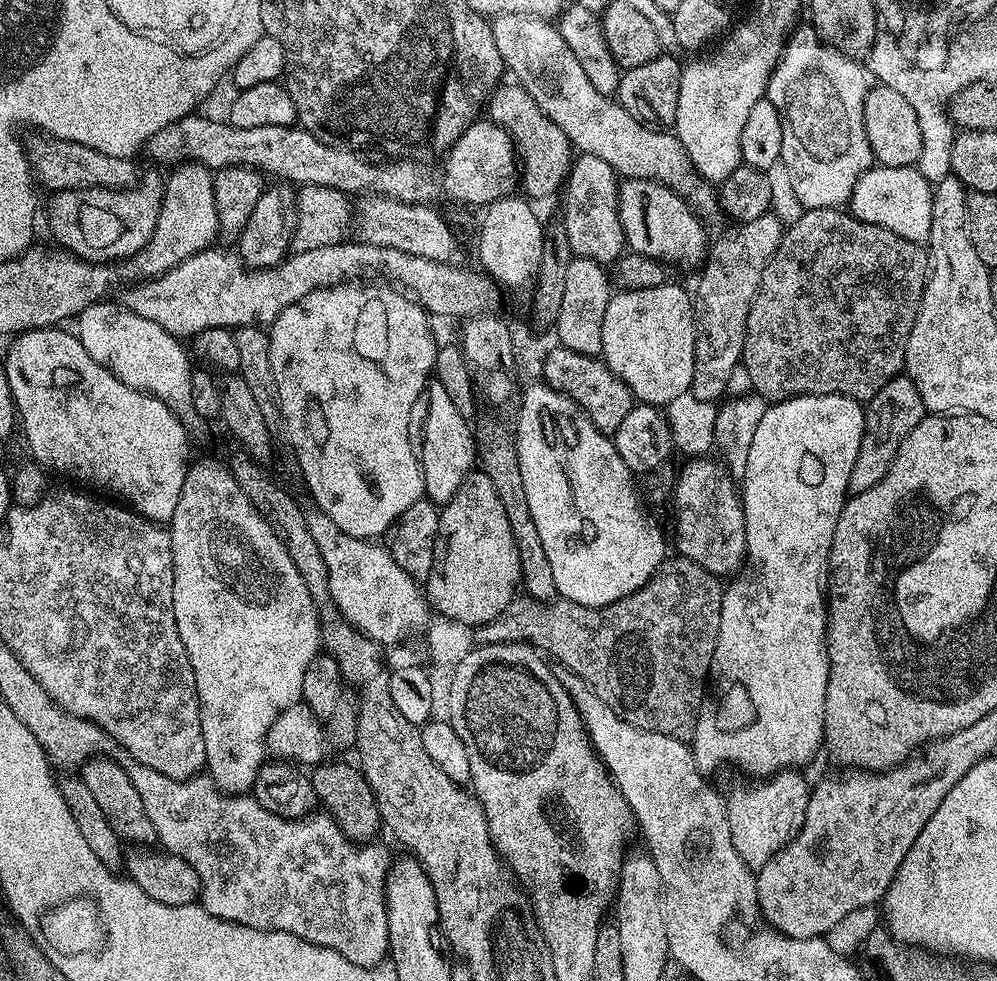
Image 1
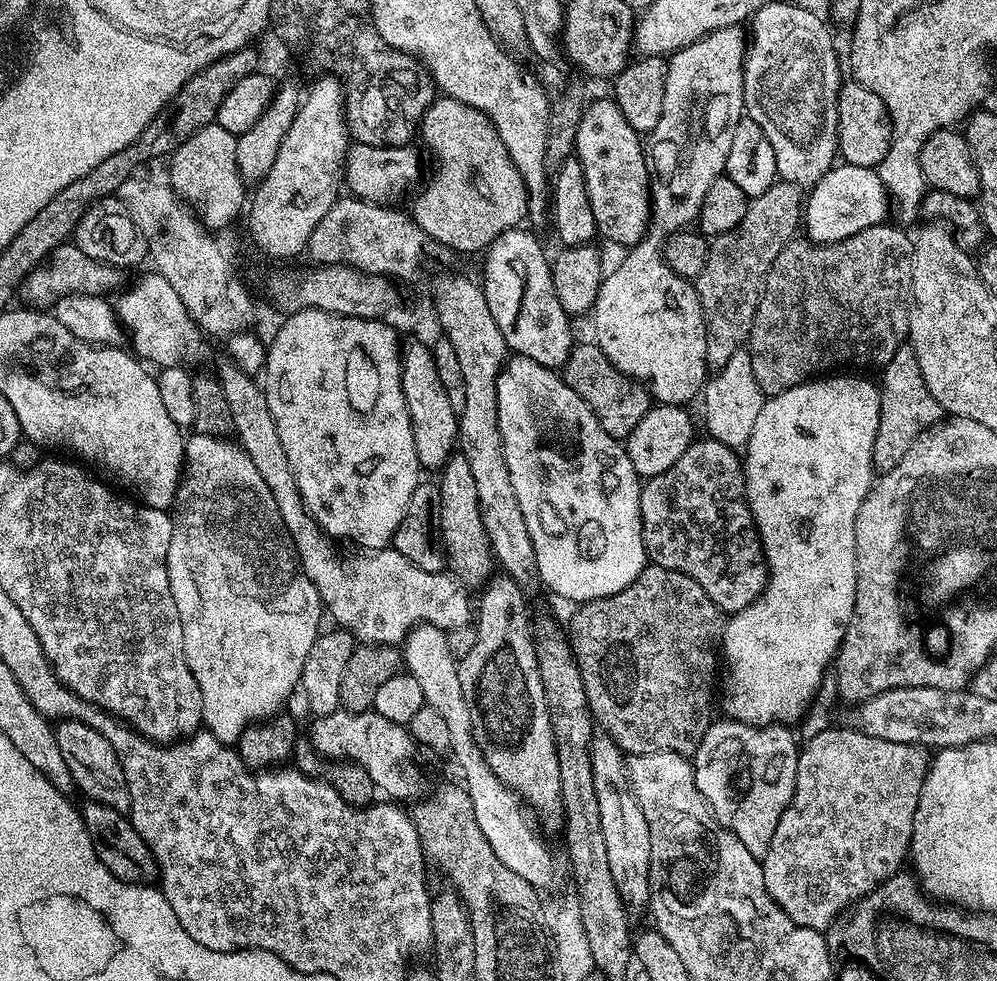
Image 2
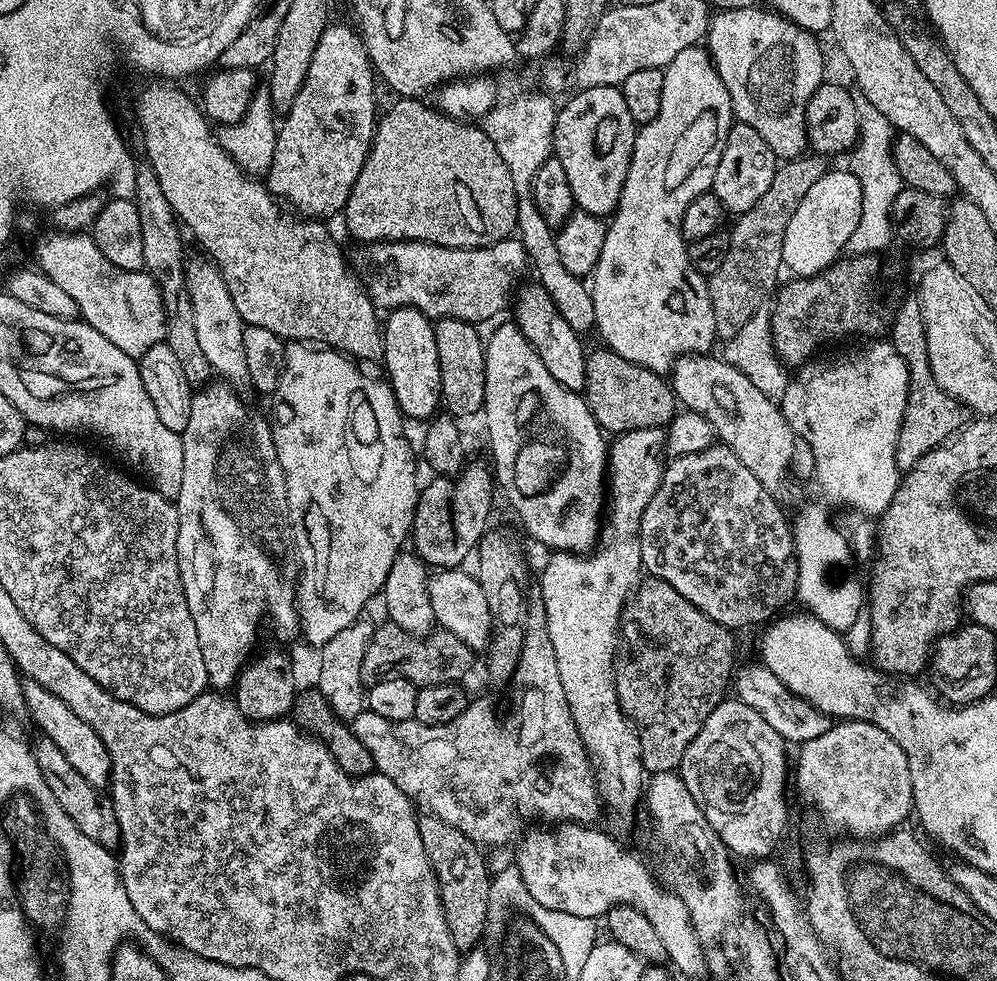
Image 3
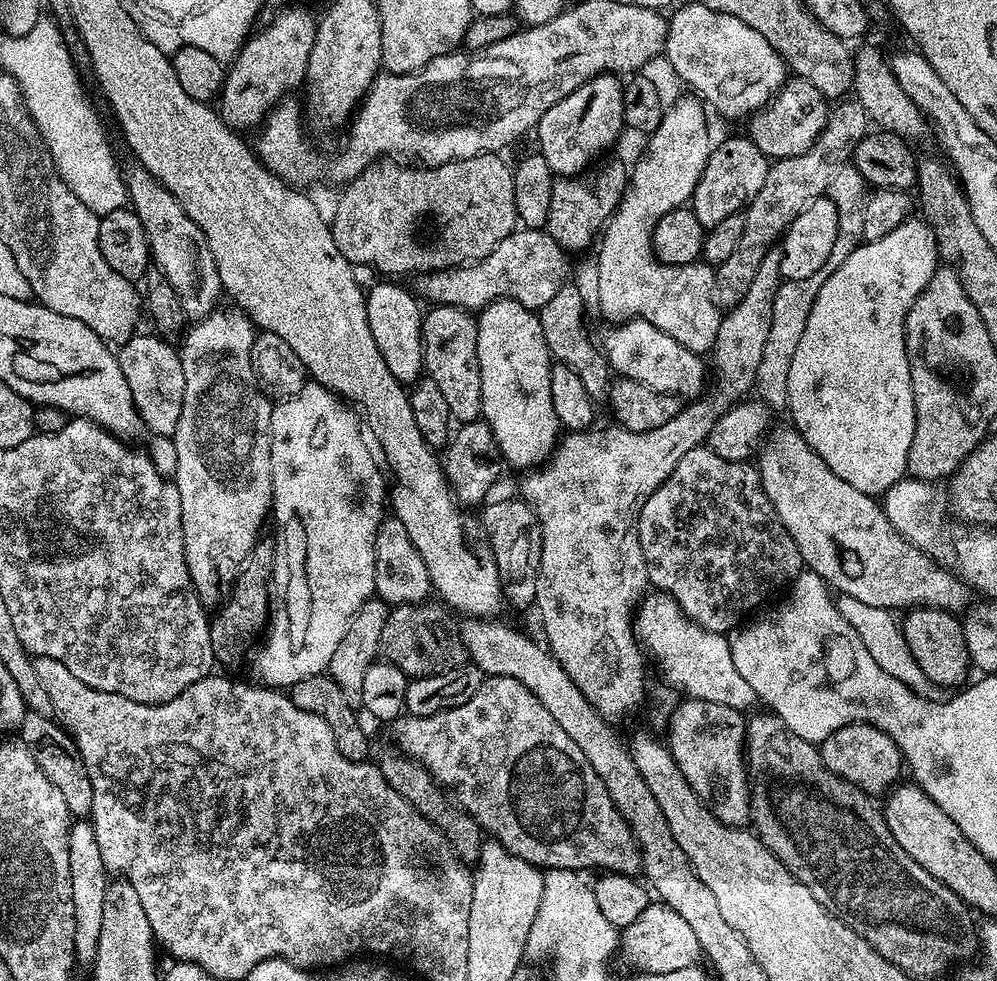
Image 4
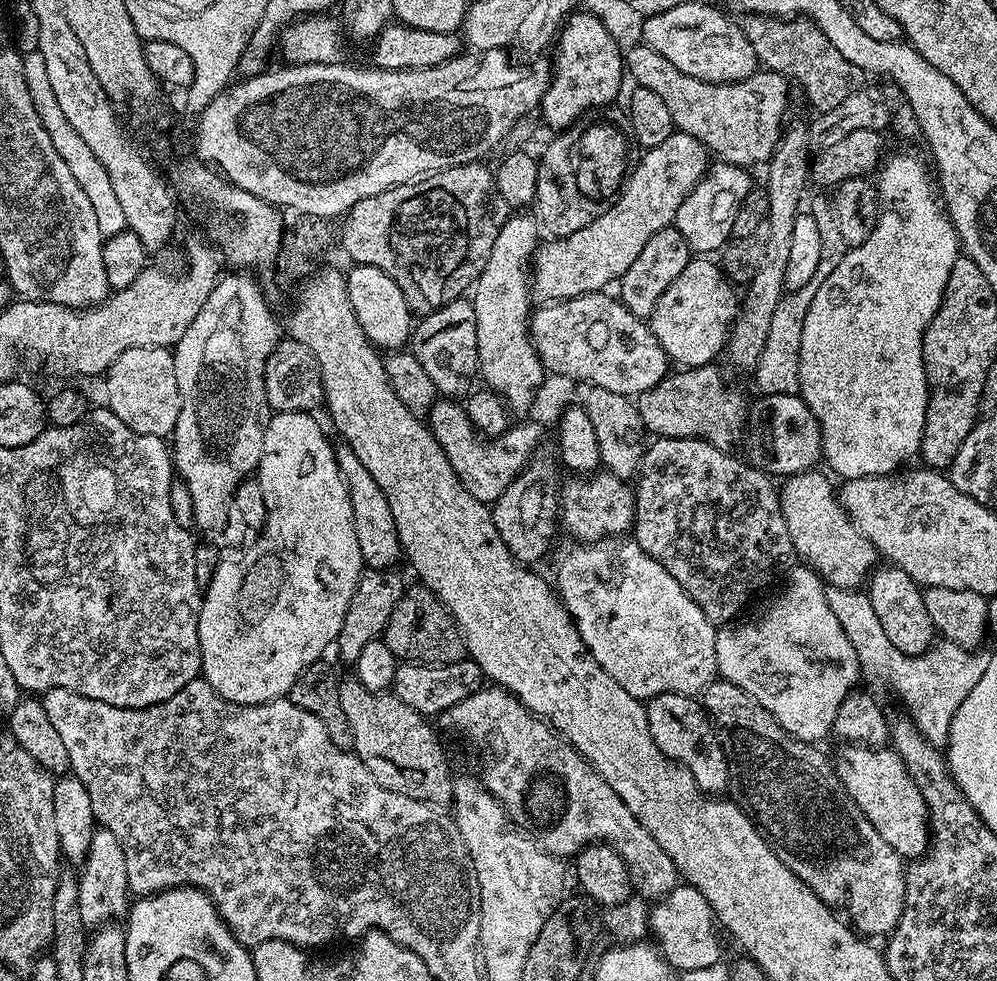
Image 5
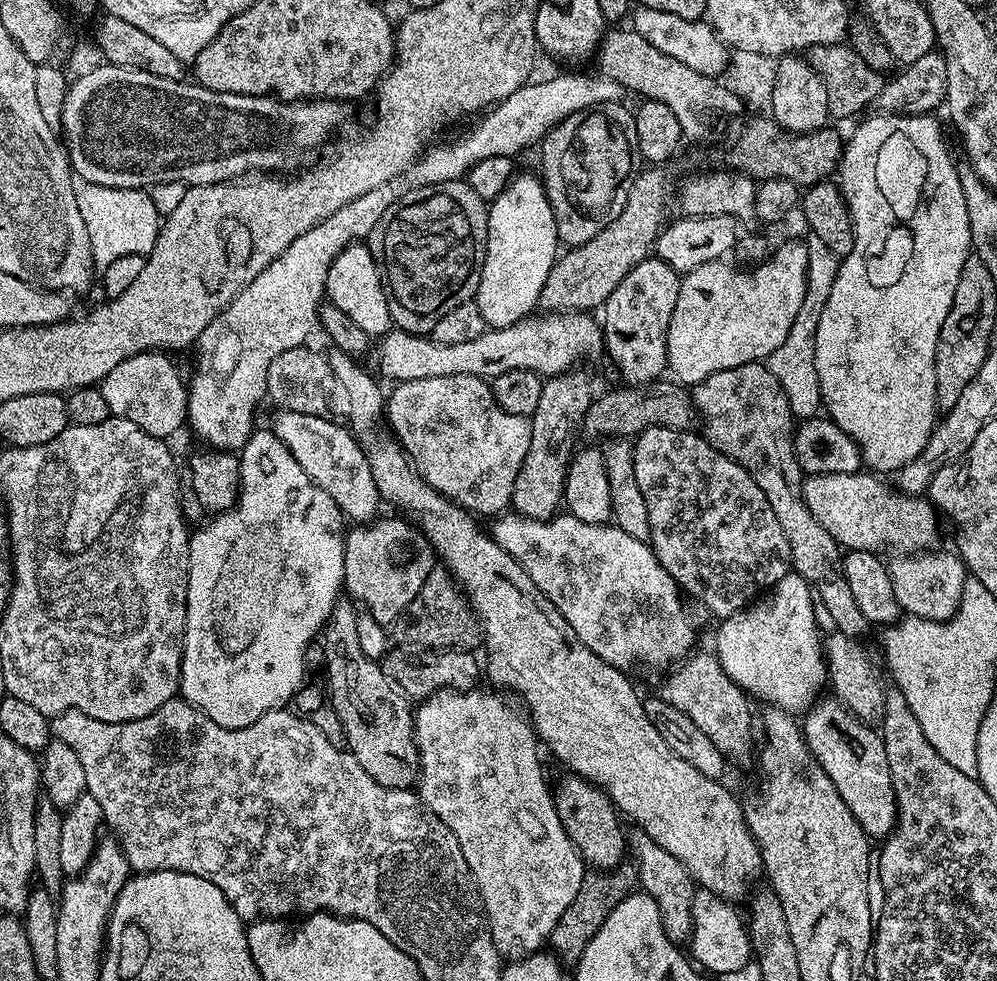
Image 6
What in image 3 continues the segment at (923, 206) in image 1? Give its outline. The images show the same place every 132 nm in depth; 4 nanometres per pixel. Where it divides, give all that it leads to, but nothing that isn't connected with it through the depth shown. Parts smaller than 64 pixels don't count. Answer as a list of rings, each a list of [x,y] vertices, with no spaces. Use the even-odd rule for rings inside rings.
[[[825,170],[822,178],[810,186],[806,198],[798,202],[798,210],[794,210],[786,225],[783,267],[787,271],[789,268],[793,277],[813,276],[836,263],[847,249],[854,226],[858,226],[862,214],[862,186],[858,186],[858,178],[852,171],[843,171]]]

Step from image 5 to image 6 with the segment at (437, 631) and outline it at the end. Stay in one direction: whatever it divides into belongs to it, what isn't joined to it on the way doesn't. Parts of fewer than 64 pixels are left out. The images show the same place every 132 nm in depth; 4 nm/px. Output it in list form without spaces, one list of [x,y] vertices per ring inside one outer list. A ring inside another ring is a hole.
[[[437,566],[426,574],[422,590],[414,594],[414,602],[406,606],[396,623],[391,625],[390,636],[395,647],[401,652],[413,654],[431,654],[434,652],[470,652],[479,649],[482,644],[480,621],[464,595],[452,573],[443,566]]]

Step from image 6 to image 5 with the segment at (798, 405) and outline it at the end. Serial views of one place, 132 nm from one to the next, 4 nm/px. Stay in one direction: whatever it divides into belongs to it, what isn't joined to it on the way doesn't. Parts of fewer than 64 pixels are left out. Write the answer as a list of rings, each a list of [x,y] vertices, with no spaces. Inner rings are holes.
[[[816,196],[812,200],[810,214],[818,222],[818,232],[822,234],[822,258],[818,258],[818,270],[814,270],[814,278],[806,282],[806,286],[789,291],[778,302],[774,310],[774,318],[770,318],[770,334],[767,335],[766,346],[762,358],[755,366],[756,384],[763,395],[790,394],[797,395],[800,390],[798,382],[798,362],[802,350],[802,326],[806,326],[806,310],[810,310],[810,302],[814,302],[814,294],[818,286],[830,274],[834,274],[834,266],[842,262],[848,253],[848,243],[842,238],[842,230],[838,230],[838,218],[832,208],[832,200],[827,196]]]

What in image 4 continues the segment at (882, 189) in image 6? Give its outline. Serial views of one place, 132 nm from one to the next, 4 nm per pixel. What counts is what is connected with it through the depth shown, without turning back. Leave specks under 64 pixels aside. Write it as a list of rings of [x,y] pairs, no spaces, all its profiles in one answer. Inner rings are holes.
[[[909,218],[902,222],[890,234],[886,234],[877,240],[869,240],[861,243],[859,248],[822,282],[822,290],[818,290],[818,298],[814,298],[814,306],[810,310],[810,318],[806,318],[806,330],[802,334],[802,339],[798,342],[798,347],[794,349],[794,358],[790,362],[790,378],[786,381],[788,391],[787,411],[792,412],[791,423],[794,425],[800,437],[808,443],[814,451],[824,457],[826,466],[838,474],[854,490],[862,490],[866,495],[873,498],[883,497],[890,486],[894,486],[899,480],[905,479],[908,471],[908,455],[910,454],[910,442],[914,442],[914,426],[916,425],[916,411],[914,410],[914,390],[910,386],[910,362],[908,361],[908,351],[904,341],[904,323],[906,314],[910,306],[926,290],[930,278],[938,267],[938,253],[936,251],[936,239],[931,228],[920,218]]]

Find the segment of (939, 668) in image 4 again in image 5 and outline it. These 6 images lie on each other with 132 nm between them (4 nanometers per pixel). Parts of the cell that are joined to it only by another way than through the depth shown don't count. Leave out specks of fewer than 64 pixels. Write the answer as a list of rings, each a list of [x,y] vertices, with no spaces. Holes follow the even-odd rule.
[[[881,567],[867,581],[868,601],[870,606],[874,606],[874,614],[878,614],[878,622],[882,622],[882,630],[886,630],[886,638],[890,638],[890,642],[894,642],[894,646],[898,646],[902,654],[921,656],[926,649],[932,647],[938,636],[934,622],[926,612],[924,592],[921,585],[914,583],[910,574],[906,574],[901,568],[886,567],[888,568]]]

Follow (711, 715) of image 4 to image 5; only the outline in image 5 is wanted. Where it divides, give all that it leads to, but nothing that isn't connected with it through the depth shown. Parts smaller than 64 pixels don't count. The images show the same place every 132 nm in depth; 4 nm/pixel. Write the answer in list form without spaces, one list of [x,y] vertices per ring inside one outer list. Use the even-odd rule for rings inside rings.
[[[667,692],[653,696],[646,704],[650,732],[658,750],[681,764],[705,794],[728,792],[728,763],[716,735],[713,721],[699,699]]]

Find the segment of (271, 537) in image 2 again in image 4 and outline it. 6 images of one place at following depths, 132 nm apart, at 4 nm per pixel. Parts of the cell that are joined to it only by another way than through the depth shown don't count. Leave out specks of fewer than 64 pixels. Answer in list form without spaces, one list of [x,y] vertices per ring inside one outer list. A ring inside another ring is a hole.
[[[235,306],[217,307],[215,312],[205,316],[204,319],[195,321],[187,329],[188,337],[184,340],[184,345],[179,345],[178,351],[182,362],[182,378],[184,379],[184,401],[182,402],[182,414],[178,418],[176,427],[175,441],[178,450],[178,466],[174,483],[178,494],[182,498],[182,538],[184,539],[184,557],[186,566],[190,570],[192,585],[196,587],[197,594],[200,595],[200,602],[205,606],[214,606],[221,603],[220,587],[223,584],[231,585],[238,576],[238,569],[245,563],[252,552],[257,540],[265,531],[264,523],[269,523],[272,511],[272,467],[270,466],[270,418],[272,417],[273,405],[270,403],[264,391],[256,384],[254,370],[250,362],[250,350],[254,346],[254,338],[257,334],[257,327],[252,319],[245,312],[241,312]]]

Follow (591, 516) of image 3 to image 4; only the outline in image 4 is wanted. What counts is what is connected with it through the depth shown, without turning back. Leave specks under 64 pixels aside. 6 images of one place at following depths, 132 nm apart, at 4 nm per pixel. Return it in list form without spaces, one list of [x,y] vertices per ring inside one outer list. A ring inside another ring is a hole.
[[[495,300],[479,309],[478,366],[482,374],[482,419],[488,423],[500,447],[505,465],[513,464],[519,470],[531,470],[544,463],[552,455],[562,436],[558,414],[554,414],[554,402],[550,394],[550,370],[552,353],[542,334],[540,317],[533,309],[522,306],[517,300]]]

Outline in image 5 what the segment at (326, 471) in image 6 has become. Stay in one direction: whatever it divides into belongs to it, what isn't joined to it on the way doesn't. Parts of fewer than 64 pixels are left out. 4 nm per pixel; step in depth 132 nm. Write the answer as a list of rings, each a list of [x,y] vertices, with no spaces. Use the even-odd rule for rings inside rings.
[[[340,442],[335,445],[336,461],[340,467],[342,478],[348,484],[350,506],[354,510],[354,534],[358,534],[358,546],[362,550],[365,565],[372,570],[392,570],[402,560],[402,549],[398,538],[398,526],[394,526],[394,514],[390,511],[390,502],[386,494],[374,482],[370,470],[362,466],[358,454],[350,450],[350,446]]]

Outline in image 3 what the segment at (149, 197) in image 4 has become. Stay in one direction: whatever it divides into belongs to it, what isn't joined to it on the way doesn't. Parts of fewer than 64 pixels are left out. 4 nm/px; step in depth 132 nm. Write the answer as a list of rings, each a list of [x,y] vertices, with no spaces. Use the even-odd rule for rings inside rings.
[[[200,256],[194,257],[193,260],[191,257],[184,266],[190,290],[190,306],[194,308],[194,331],[198,343],[202,346],[202,354],[206,354],[206,362],[210,362],[213,373],[223,383],[240,390],[240,387],[248,384],[246,350],[242,347],[245,322],[234,307],[234,298],[230,298],[230,290],[222,278],[220,269],[211,259]]]

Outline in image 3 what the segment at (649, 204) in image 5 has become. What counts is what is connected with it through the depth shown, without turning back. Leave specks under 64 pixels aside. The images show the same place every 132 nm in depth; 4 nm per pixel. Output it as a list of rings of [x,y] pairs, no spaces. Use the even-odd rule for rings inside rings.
[[[516,238],[485,248],[447,248],[417,240],[381,240],[367,248],[368,260],[380,275],[366,288],[377,309],[417,308],[429,318],[449,316],[477,326],[483,325],[483,320],[495,321],[507,304],[509,307],[516,280],[523,281],[524,271],[530,268],[526,250]]]

